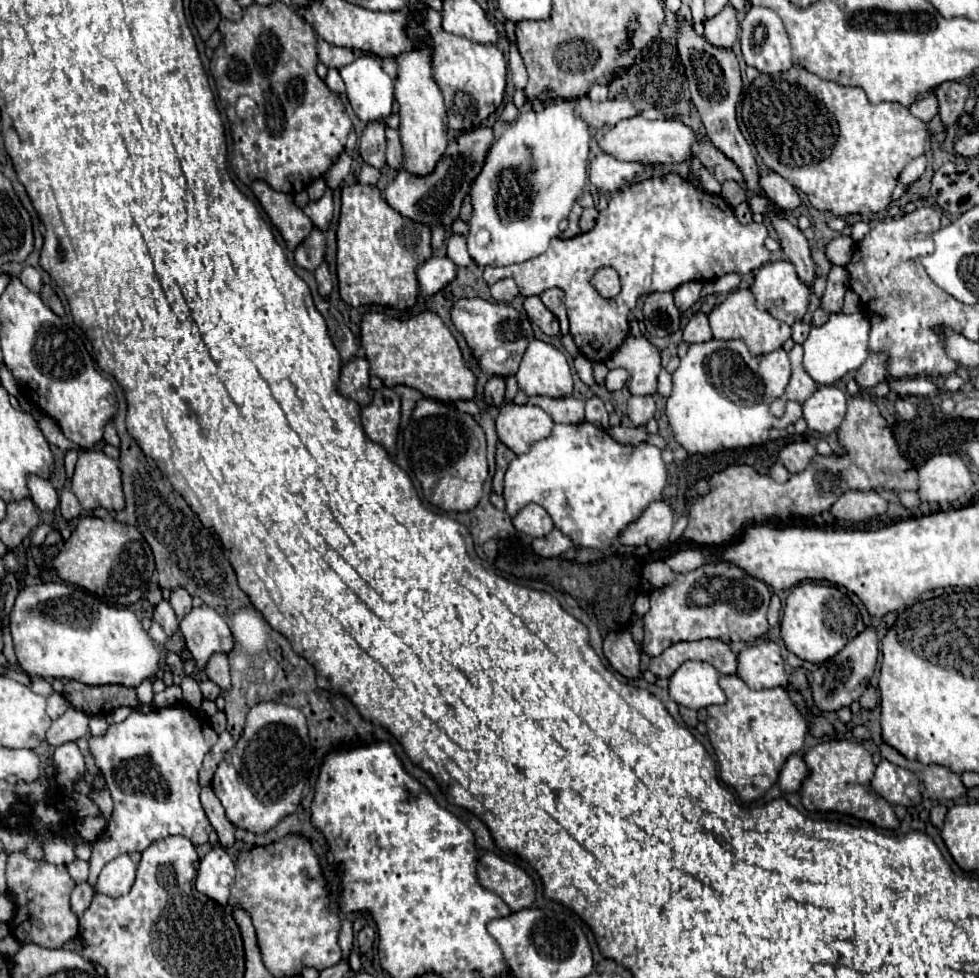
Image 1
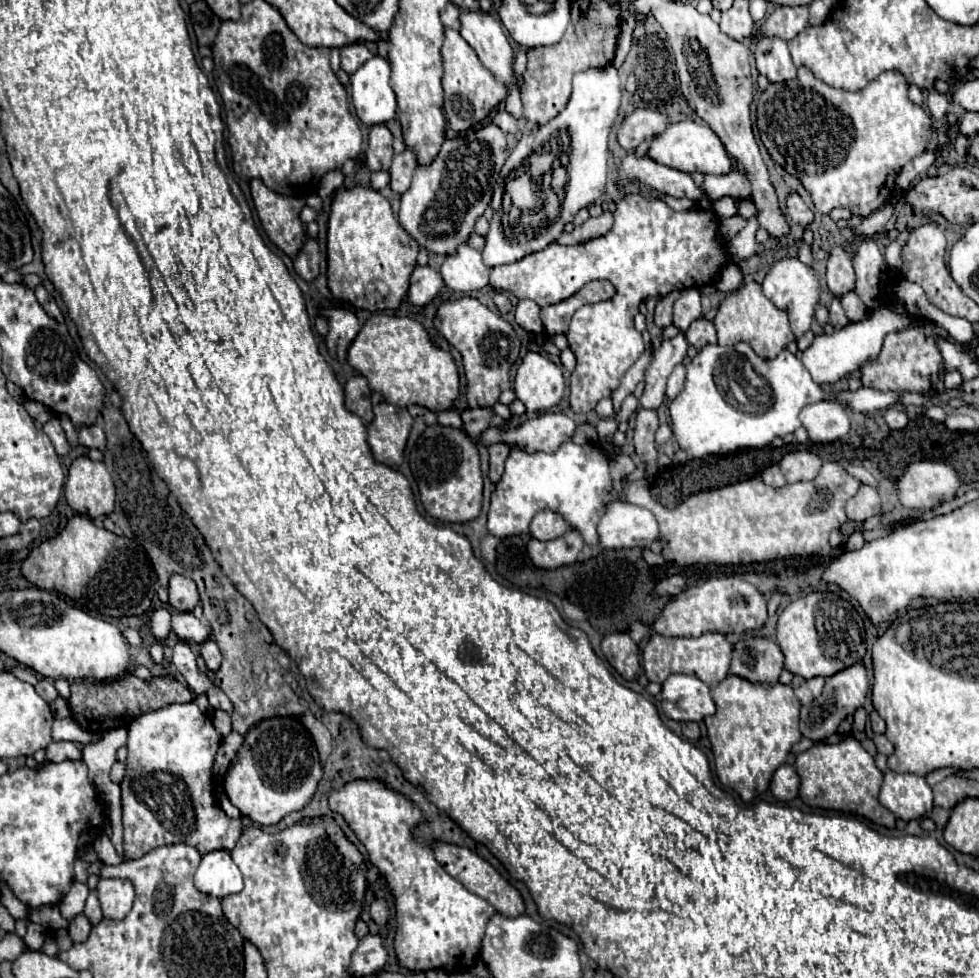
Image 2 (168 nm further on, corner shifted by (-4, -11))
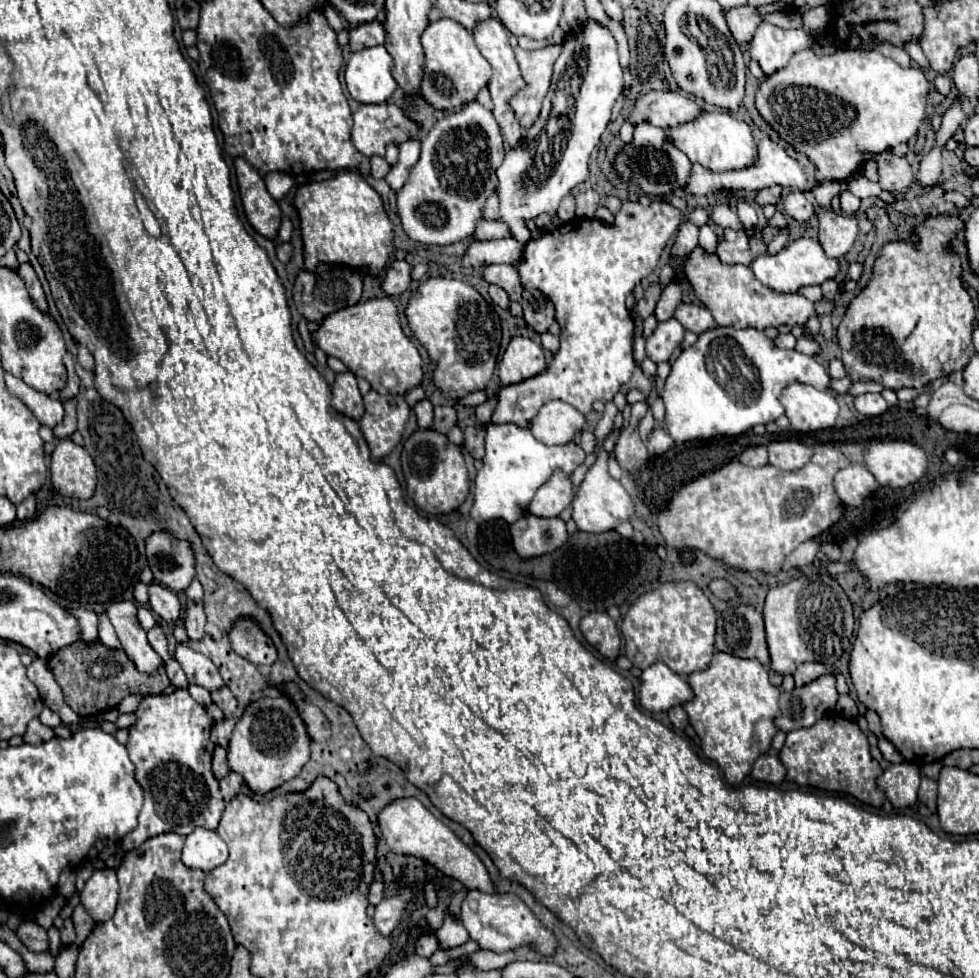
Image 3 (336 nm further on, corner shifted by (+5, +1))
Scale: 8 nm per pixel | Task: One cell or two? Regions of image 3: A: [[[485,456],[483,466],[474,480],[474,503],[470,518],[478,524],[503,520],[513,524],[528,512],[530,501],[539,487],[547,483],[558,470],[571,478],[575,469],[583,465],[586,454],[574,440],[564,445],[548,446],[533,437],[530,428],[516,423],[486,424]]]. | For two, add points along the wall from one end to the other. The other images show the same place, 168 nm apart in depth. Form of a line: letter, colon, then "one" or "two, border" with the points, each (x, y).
A: one

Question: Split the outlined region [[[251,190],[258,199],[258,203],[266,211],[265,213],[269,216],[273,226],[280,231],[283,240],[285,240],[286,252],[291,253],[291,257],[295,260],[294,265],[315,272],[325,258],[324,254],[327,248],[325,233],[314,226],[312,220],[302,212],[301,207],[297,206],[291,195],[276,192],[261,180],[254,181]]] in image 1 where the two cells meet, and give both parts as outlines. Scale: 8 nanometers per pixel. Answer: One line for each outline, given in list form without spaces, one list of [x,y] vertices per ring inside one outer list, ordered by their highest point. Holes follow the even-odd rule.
[[[261,180],[254,181],[251,190],[273,226],[280,231],[285,240],[286,252],[295,251],[295,248],[314,230],[312,220],[302,212],[291,195],[276,192]]]
[[[315,227],[308,238],[305,238],[291,253],[291,257],[295,260],[294,265],[315,272],[324,261],[326,248],[325,233]]]

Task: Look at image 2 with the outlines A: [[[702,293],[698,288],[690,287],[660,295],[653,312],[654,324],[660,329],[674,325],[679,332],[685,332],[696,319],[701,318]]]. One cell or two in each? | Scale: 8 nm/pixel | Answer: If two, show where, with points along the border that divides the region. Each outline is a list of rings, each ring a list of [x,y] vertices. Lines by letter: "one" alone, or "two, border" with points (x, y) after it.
A: two, border (681, 290), (672, 304), (672, 324)

